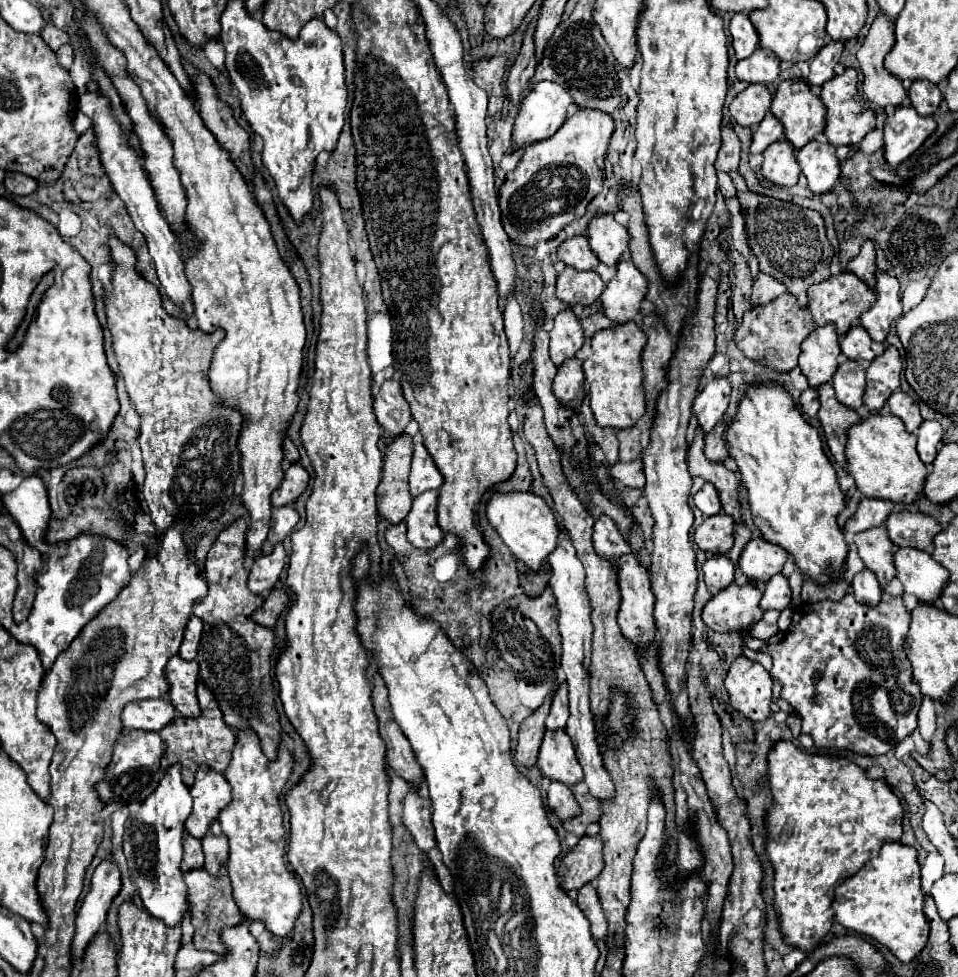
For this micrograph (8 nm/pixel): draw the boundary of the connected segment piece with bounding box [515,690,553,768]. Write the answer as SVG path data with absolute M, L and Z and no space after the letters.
M553 690L545 698L545 702L521 724L519 740L517 740L517 748L515 748L515 760L521 766L527 766L527 768L535 766L537 752L539 752L539 746L541 746L541 740L545 734L545 718L549 714L551 694L553 694Z

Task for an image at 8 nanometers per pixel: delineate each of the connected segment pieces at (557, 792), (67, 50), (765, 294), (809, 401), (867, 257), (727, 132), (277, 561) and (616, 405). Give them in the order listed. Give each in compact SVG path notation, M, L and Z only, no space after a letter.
M555 780L549 784L549 790L547 790L547 806L549 806L561 820L579 814L579 806L577 806L571 790L569 790L565 784L555 782Z
M65 44L65 46L61 46L61 48L57 50L57 62L59 62L65 70L71 68L71 64L73 64L73 48L71 48L69 44Z
M759 274L755 286L753 286L753 296L751 296L751 304L753 306L763 306L775 298L779 298L781 294L785 294L787 288L775 280L773 276L769 274Z
M807 388L801 396L799 396L799 406L803 410L805 416L815 416L817 410L819 410L819 400L817 400L817 392L815 388Z
M871 240L863 242L861 252L857 254L855 260L847 264L847 270L859 276L867 286L875 288L875 270L877 268L875 268L875 244Z
M723 124L723 144L721 144L715 168L719 172L737 170L739 168L739 150L741 150L741 144L739 144L735 132L731 130L729 124Z
M279 544L273 548L273 552L269 556L261 556L253 562L247 586L255 594L267 594L277 584L283 566L285 566L285 550Z
M635 322L615 324L605 330L597 330L591 338L593 354L583 362L585 380L589 384L591 410L599 426L629 428L645 414L645 392L641 386L641 352L645 348L645 334Z

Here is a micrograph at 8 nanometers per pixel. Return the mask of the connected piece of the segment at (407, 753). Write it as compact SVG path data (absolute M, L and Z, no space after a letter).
M381 670L375 672L375 688L373 688L373 704L375 714L379 718L379 732L381 738L387 744L387 764L397 772L397 776L405 778L407 782L419 786L423 780L423 770L415 760L415 754L411 750L411 744L407 742L407 736L403 730L399 730L399 724L391 716L391 706L387 700L387 686L381 678Z

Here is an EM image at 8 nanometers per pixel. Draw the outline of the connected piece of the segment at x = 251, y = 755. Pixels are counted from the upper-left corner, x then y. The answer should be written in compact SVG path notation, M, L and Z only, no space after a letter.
M251 728L237 732L231 762L223 772L231 784L231 802L219 812L219 824L229 838L227 870L233 884L233 898L243 916L263 920L267 930L275 936L287 936L301 912L301 886L285 866L285 828L281 794L293 766L291 752L285 742L279 742L277 760L269 760L261 748L259 738Z

